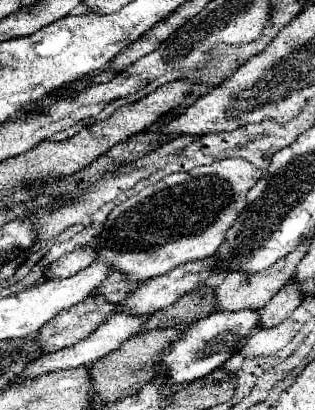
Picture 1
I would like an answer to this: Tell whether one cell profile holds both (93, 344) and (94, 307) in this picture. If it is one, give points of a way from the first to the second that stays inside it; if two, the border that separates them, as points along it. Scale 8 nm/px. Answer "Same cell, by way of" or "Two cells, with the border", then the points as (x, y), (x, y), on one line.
Two cells, with the border (39, 354), (58, 352), (63, 348), (77, 344), (79, 340), (85, 339), (89, 334), (92, 334), (105, 320), (108, 320), (115, 313)

